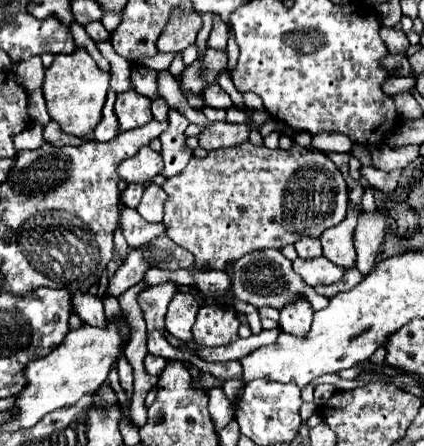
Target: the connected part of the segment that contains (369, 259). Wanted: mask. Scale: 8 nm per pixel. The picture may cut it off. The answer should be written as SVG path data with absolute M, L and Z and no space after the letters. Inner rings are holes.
M379 211L371 215L367 213L359 215L359 223L353 237L357 251L355 267L365 275L375 267L379 245L383 243L383 233L385 233L385 219Z

